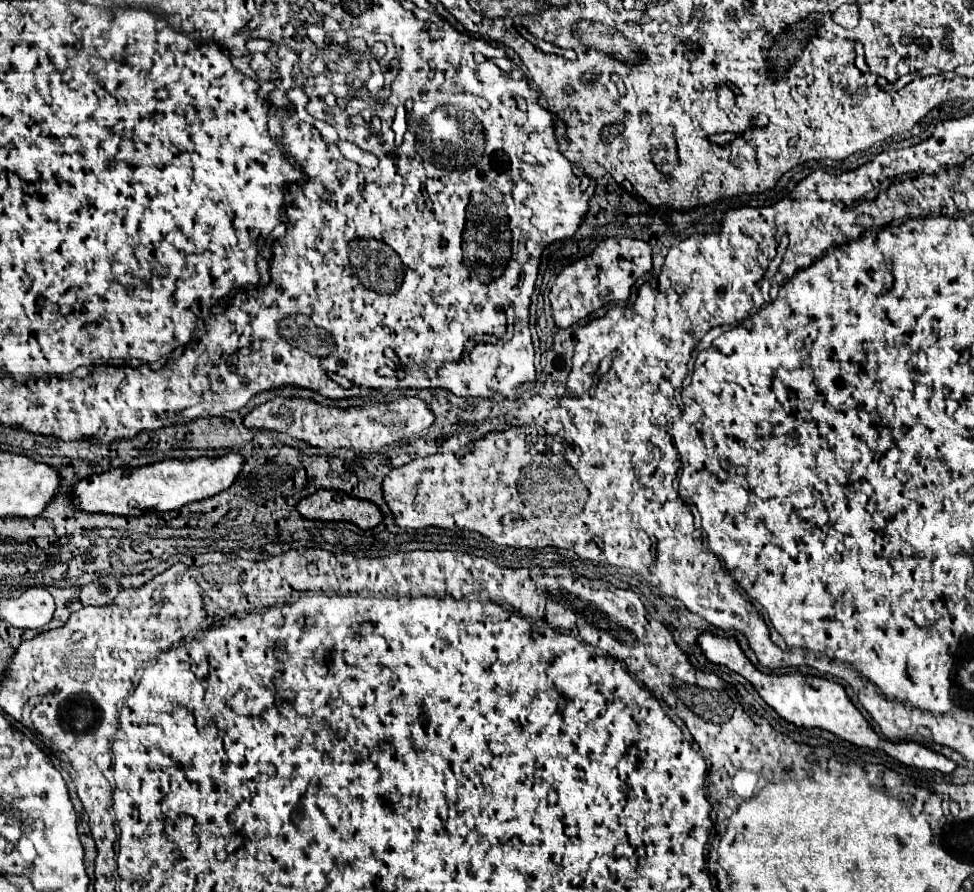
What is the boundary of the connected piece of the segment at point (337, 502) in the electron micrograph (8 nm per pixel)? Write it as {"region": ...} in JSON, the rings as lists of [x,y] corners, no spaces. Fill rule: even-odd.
{"region":[[[316,490],[296,504],[302,518],[324,522],[352,522],[362,530],[378,526],[384,516],[380,508],[368,500],[358,500],[342,492]]]}

